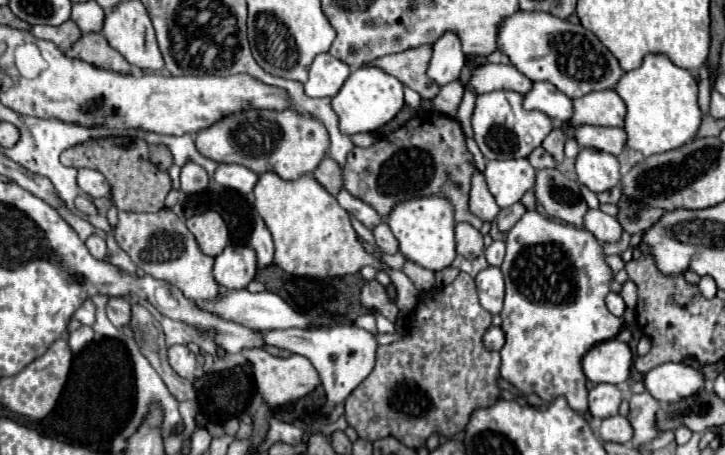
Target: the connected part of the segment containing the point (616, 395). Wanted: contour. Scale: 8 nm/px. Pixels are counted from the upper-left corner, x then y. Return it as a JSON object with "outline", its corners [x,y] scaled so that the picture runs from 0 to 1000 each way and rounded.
{"outline":[[[821,846],[812,859],[812,903],[823,921],[851,912],[857,886],[857,859],[851,846]]]}

